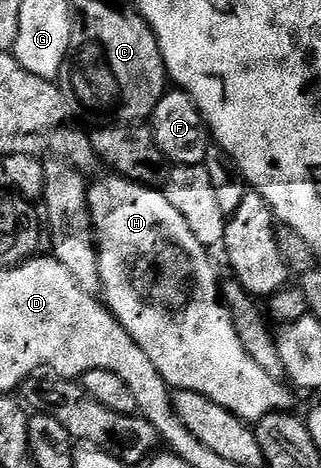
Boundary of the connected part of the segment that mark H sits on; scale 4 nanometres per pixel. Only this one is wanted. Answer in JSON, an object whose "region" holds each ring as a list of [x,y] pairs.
{"region":[[[109,174],[106,177],[106,180],[92,181],[89,184],[89,216],[93,219],[93,231],[97,241],[97,257],[99,258],[103,293],[105,292],[103,298],[113,317],[123,326],[123,330],[127,330],[127,334],[131,334],[131,338],[135,338],[135,342],[139,342],[139,346],[146,352],[147,358],[151,358],[151,362],[155,362],[155,367],[159,369],[159,374],[163,374],[170,389],[195,390],[195,394],[203,394],[207,398],[211,398],[211,402],[219,402],[219,406],[231,410],[231,414],[235,414],[246,422],[262,420],[263,417],[270,416],[273,412],[290,411],[294,407],[292,405],[293,396],[284,388],[286,385],[282,381],[271,378],[271,374],[267,374],[267,370],[260,368],[255,362],[255,358],[251,358],[251,354],[247,354],[247,350],[243,348],[243,342],[239,340],[239,334],[233,325],[233,316],[224,302],[223,288],[219,280],[217,284],[217,268],[213,265],[212,258],[209,257],[210,249],[203,242],[199,242],[199,238],[195,238],[195,234],[191,232],[191,226],[187,226],[187,218],[183,218],[183,214],[179,214],[179,210],[175,210],[175,206],[171,206],[171,202],[167,202],[164,191],[147,188],[143,184],[125,180],[116,174]]]}

